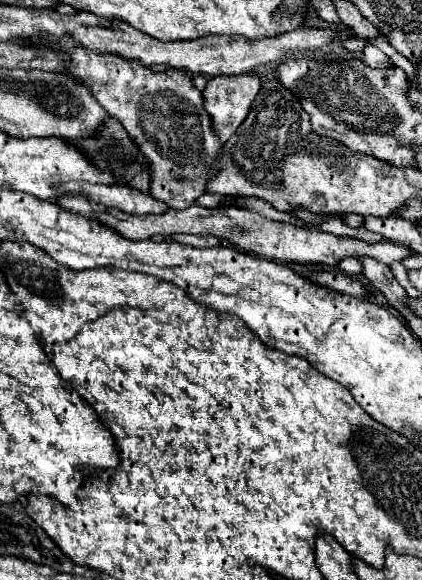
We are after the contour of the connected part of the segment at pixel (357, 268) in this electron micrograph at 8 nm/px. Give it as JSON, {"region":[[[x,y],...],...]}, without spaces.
{"region":[[[344,258],[337,266],[337,269],[347,275],[356,276],[362,273],[363,267],[357,258]]]}

